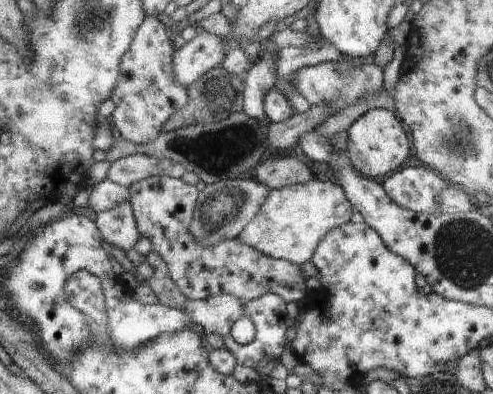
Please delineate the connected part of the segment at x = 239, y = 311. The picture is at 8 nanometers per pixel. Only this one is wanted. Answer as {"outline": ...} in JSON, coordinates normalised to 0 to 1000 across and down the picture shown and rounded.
{"outline":[[[442,744],[412,761],[379,759],[371,792],[414,850],[430,845],[454,855],[465,850],[471,820],[495,799],[495,769],[499,764],[462,744]]]}

